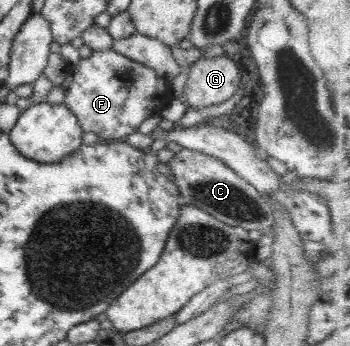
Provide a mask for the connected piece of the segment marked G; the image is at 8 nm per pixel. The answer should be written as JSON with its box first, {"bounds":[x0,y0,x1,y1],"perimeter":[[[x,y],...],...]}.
{"bounds":[182,55,242,109],"perimeter":[[[227,55],[201,57],[188,71],[182,99],[188,109],[203,109],[228,100],[242,85],[237,64]]]}

